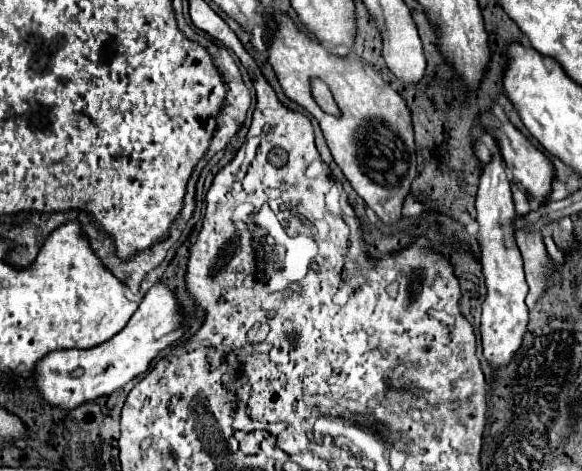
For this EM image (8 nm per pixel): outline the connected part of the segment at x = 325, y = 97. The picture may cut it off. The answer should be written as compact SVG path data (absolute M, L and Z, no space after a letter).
M312 79L312 95L316 100L317 104L329 114L333 114L335 116L340 115L340 110L335 103L333 96L329 90L329 88L319 79Z

